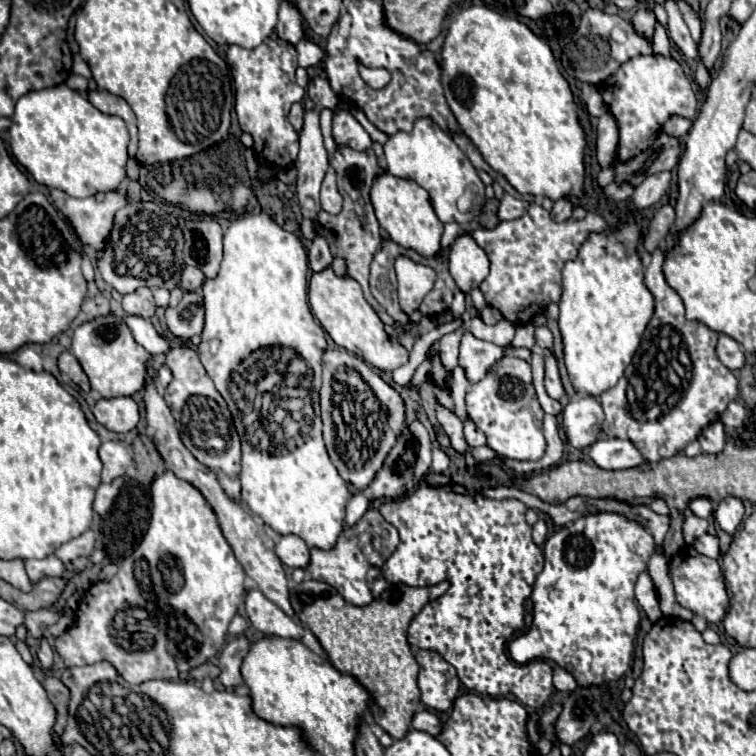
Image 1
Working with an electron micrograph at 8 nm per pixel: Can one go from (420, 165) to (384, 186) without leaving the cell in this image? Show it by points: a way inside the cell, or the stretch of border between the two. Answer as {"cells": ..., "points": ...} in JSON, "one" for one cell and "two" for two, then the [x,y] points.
{"cells":"two","points":[[385,171],[388,171],[396,178],[410,179],[424,190],[427,190],[438,218],[444,223]]}

